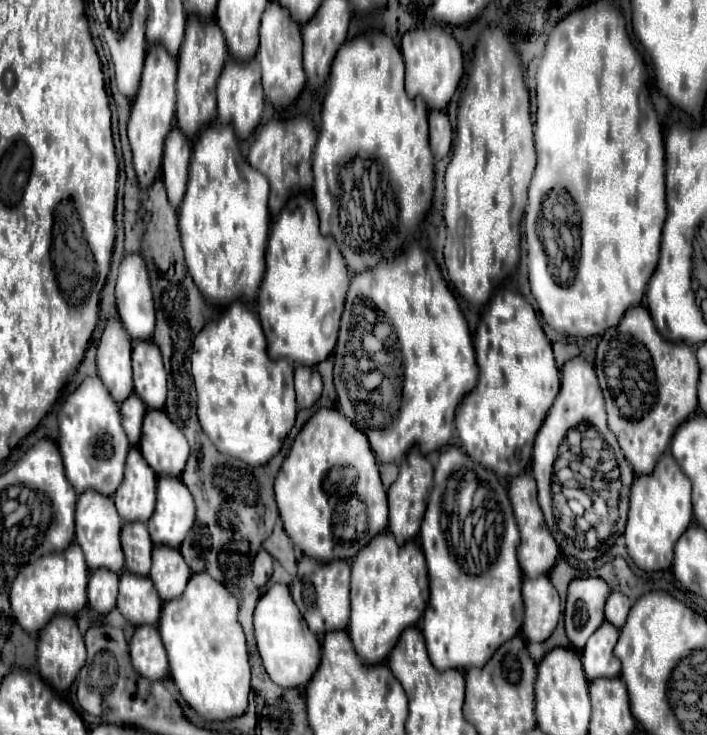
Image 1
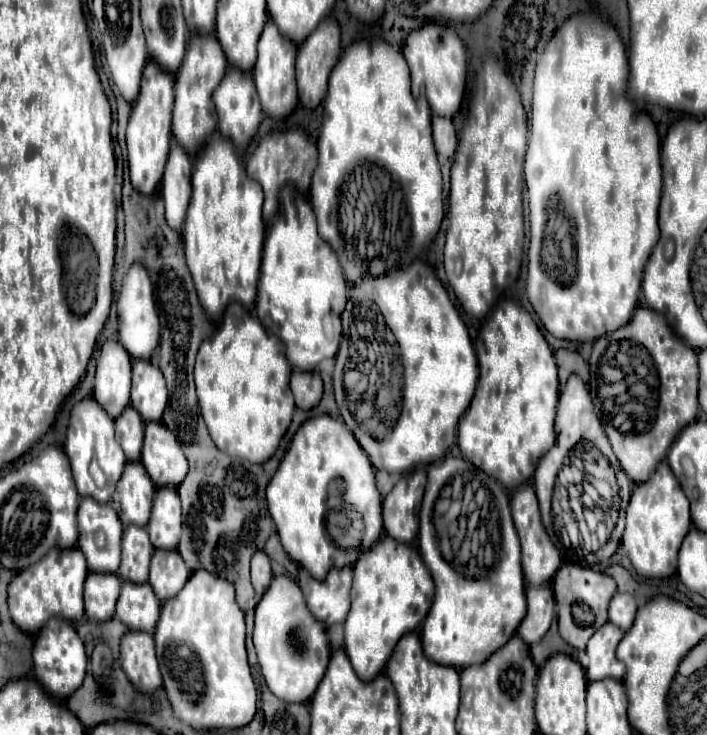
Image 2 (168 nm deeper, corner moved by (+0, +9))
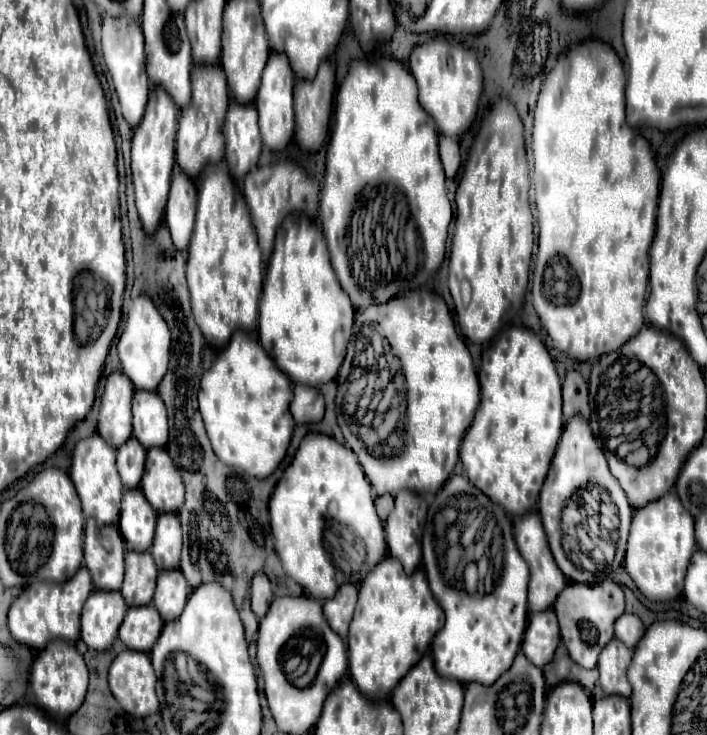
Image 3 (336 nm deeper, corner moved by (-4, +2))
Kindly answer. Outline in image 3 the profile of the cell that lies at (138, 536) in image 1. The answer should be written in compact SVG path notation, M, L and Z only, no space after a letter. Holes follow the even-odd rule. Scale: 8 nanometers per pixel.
M126 553L126 575L120 589L128 607L148 605L154 597L158 569L150 553Z

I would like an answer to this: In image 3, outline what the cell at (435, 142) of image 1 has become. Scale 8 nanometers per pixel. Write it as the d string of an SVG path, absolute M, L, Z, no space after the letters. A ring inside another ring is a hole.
M440 135L440 159L442 159L444 171L446 171L446 179L454 179L460 169L460 163L462 163L458 139L450 139L450 137Z

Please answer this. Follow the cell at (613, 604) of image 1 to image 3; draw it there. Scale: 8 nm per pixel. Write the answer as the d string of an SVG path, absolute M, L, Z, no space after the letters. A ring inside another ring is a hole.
M624 613L622 617L616 619L616 625L614 625L614 635L618 641L622 641L628 649L634 649L638 645L638 641L642 639L646 627L642 625L640 617L638 615L632 615L632 613Z

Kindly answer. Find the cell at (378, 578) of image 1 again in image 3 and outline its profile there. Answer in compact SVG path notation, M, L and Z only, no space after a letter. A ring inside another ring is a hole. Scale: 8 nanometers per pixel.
M386 557L380 561L364 579L360 587L358 607L354 613L354 619L350 623L350 635L348 635L348 661L350 661L350 679L356 683L358 691L366 695L368 699L378 699L382 695L390 695L394 687L402 681L402 677L420 661L420 657L426 655L434 635L444 625L444 611L432 597L432 591L428 587L428 581L422 571L412 573L410 577L404 573L400 561L394 557Z

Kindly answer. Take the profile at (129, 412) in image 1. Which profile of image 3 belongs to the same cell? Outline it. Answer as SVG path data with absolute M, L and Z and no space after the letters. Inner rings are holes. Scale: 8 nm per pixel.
M134 437L128 439L118 449L116 467L120 473L122 485L126 489L138 489L140 487L140 477L144 473L144 457L146 457L146 449Z

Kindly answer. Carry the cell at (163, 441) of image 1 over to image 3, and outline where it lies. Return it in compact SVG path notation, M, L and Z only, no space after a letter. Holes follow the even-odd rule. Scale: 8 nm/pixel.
M148 449L140 489L158 513L178 513L184 505L180 471L172 465L172 459L164 449Z

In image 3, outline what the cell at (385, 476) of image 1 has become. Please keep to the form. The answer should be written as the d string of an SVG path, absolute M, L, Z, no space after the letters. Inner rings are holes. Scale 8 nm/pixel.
M384 495L384 497L378 497L376 499L376 511L378 511L378 517L382 521L386 521L386 517L392 511L392 507L394 507L394 497L392 495Z

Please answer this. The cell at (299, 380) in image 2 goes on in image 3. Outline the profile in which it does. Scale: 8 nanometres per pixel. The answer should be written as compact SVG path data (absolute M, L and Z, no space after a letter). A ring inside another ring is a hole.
M296 385L294 399L290 403L290 413L296 425L320 423L324 417L324 397L316 387Z

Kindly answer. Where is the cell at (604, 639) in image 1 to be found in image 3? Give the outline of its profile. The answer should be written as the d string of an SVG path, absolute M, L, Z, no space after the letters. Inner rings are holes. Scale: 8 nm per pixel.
M612 639L604 647L604 653L600 653L598 671L600 671L600 685L606 695L622 695L622 697L632 695L632 687L626 677L630 659L632 651L618 639Z

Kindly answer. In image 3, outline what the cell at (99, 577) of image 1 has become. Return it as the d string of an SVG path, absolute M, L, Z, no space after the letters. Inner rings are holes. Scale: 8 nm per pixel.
M92 591L82 609L82 641L94 651L110 649L126 611L118 591Z

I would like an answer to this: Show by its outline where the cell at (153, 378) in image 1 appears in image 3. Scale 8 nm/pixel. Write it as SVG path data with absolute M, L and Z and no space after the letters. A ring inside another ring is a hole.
M136 391L132 401L132 417L134 417L134 437L144 445L144 449L166 445L168 419L164 403L158 393Z

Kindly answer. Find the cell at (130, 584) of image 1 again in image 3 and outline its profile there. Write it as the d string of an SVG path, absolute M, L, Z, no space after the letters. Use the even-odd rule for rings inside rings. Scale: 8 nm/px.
M144 605L144 609L128 609L124 623L120 625L120 641L132 649L150 653L150 647L160 637L160 631L164 627L164 621L160 613L152 605Z

